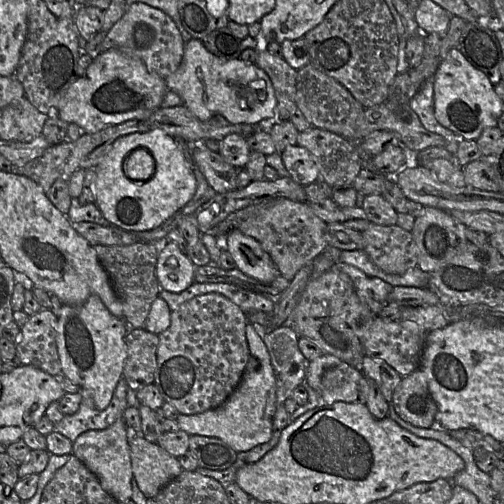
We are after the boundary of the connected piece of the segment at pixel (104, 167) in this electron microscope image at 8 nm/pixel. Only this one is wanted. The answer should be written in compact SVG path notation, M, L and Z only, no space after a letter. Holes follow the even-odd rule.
M161 129L118 138L95 167L95 173L96 206L111 225L131 232L149 231L162 225L191 201L197 187L186 143ZM137 149L147 149L155 160L155 172L149 180L133 181L124 173L124 160Z

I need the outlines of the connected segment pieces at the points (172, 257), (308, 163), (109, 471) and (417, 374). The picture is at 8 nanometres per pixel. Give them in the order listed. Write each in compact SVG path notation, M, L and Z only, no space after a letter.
M166 241L160 246L156 276L162 290L180 293L195 282L195 265L178 244Z
M298 144L287 146L281 156L290 177L300 185L307 186L320 179L314 158L306 148Z
M119 418L103 430L89 430L73 442L72 455L78 458L99 480L101 487L118 502L132 498L133 477L128 428L124 418Z
M420 369L402 377L393 393L392 404L396 413L415 427L431 428L435 423L437 403L429 391L425 373Z

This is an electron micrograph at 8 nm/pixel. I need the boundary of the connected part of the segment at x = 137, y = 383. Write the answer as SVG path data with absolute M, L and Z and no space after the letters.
M143 328L129 329L126 337L127 356L123 377L129 388L138 391L154 383L159 336Z

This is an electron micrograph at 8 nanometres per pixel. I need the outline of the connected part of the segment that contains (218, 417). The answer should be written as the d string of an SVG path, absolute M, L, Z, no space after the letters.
M248 323L246 338L249 347L248 364L239 385L230 397L215 409L194 415L179 414L176 419L180 430L190 436L219 438L237 453L248 452L271 439L273 417L276 411L276 378L263 340L263 332Z

